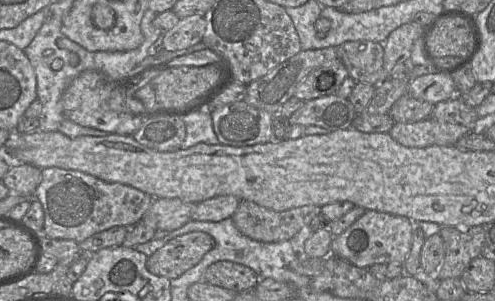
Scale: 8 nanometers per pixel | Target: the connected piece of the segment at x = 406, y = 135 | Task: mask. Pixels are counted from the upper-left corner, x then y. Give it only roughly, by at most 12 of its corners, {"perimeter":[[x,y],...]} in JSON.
{"perimeter":[[432,117],[394,123],[406,147],[454,146],[474,130]]}

